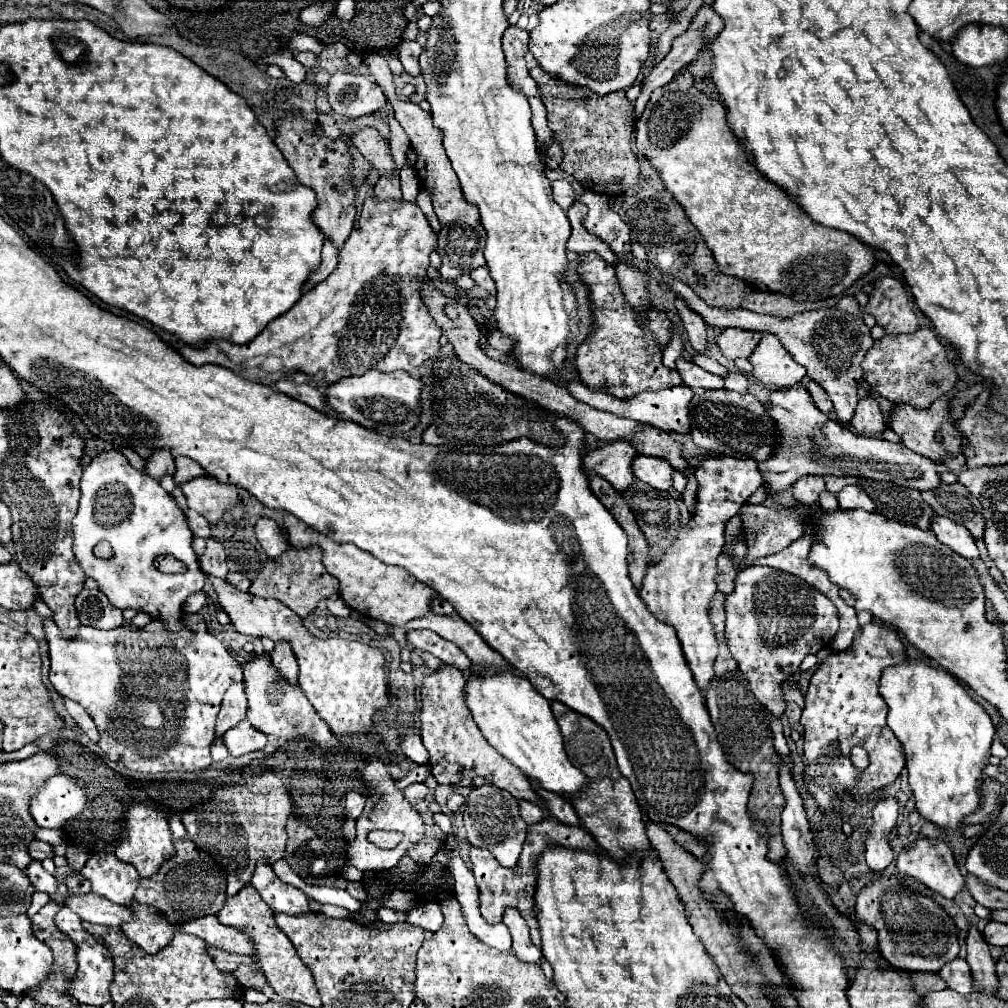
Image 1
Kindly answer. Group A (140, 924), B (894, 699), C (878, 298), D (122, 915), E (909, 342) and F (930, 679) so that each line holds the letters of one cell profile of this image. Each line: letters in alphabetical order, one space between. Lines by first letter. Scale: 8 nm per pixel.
A
B F
C
D
E

